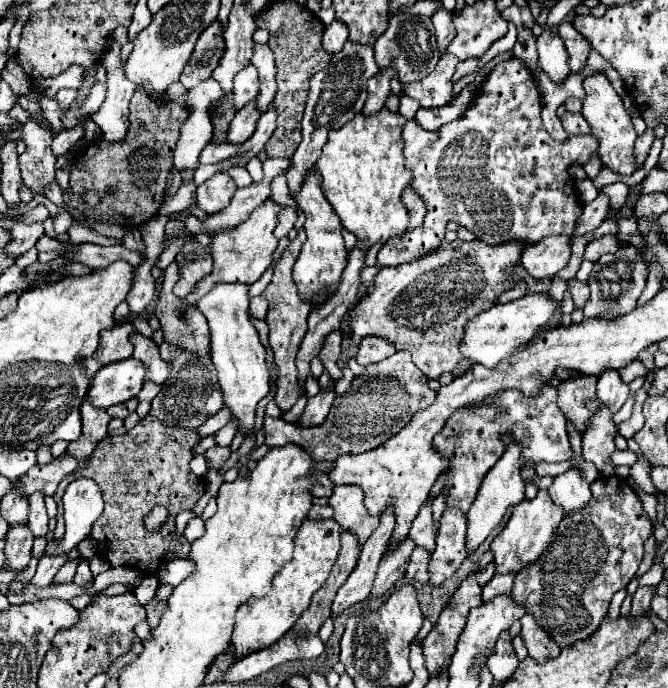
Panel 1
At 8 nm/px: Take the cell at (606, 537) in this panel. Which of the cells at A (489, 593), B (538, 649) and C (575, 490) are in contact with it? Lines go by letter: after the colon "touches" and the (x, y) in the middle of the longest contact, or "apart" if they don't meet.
A: touches (512, 583)
B: touches (544, 629)
C: touches (584, 506)

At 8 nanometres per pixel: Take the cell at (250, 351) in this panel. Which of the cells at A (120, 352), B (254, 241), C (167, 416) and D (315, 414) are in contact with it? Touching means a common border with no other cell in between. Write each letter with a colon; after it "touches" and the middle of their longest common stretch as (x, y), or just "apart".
A: apart
B: touches (219, 283)
C: touches (217, 379)
D: apart

